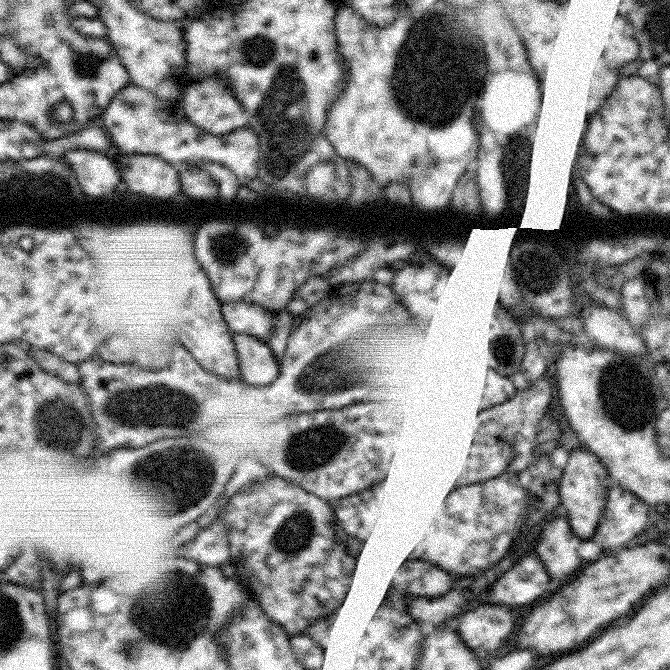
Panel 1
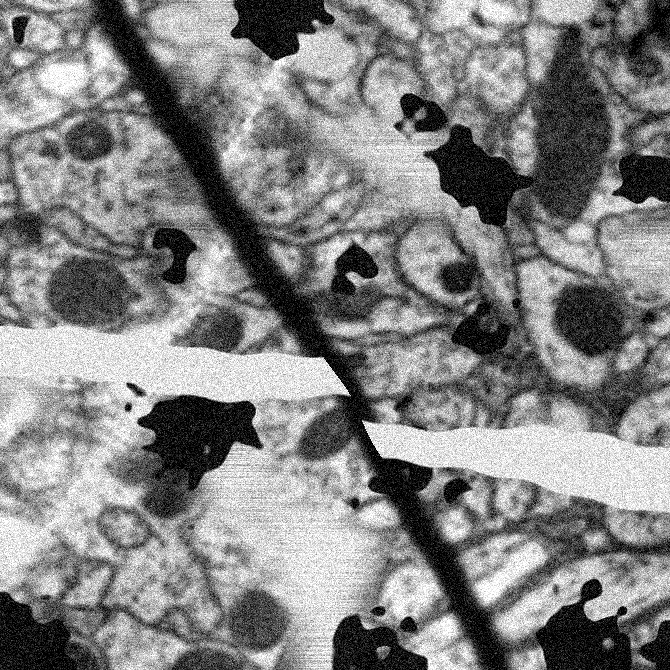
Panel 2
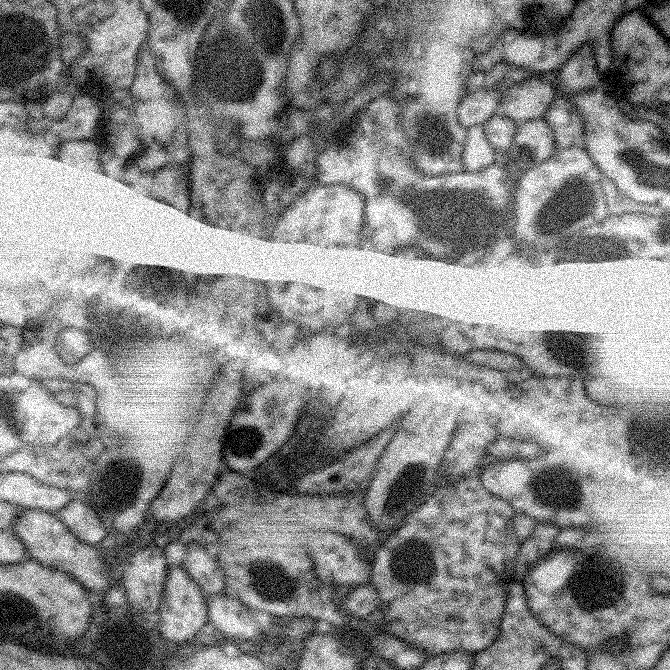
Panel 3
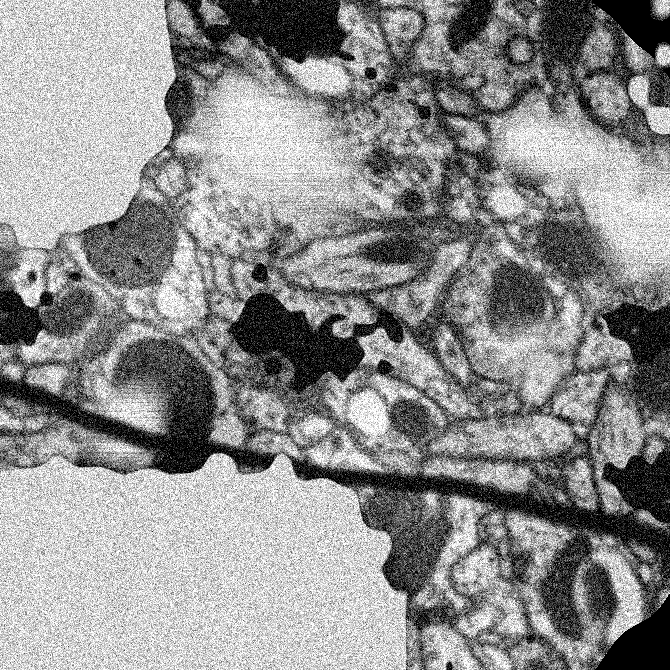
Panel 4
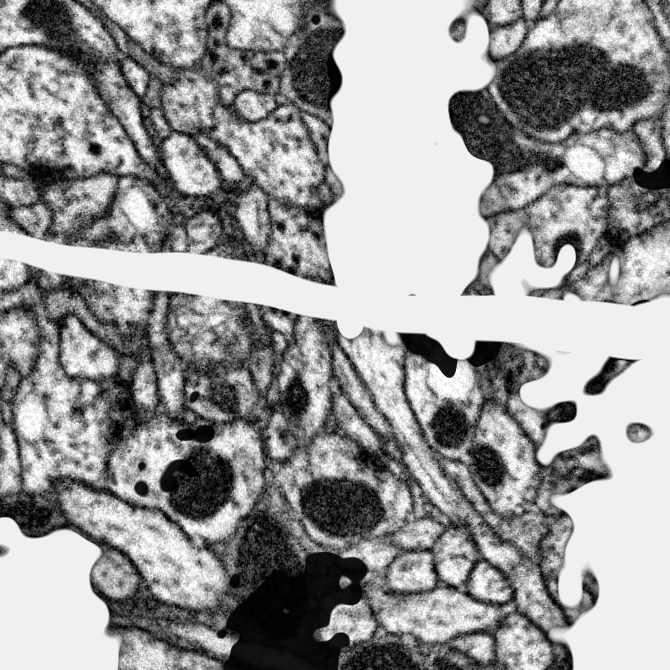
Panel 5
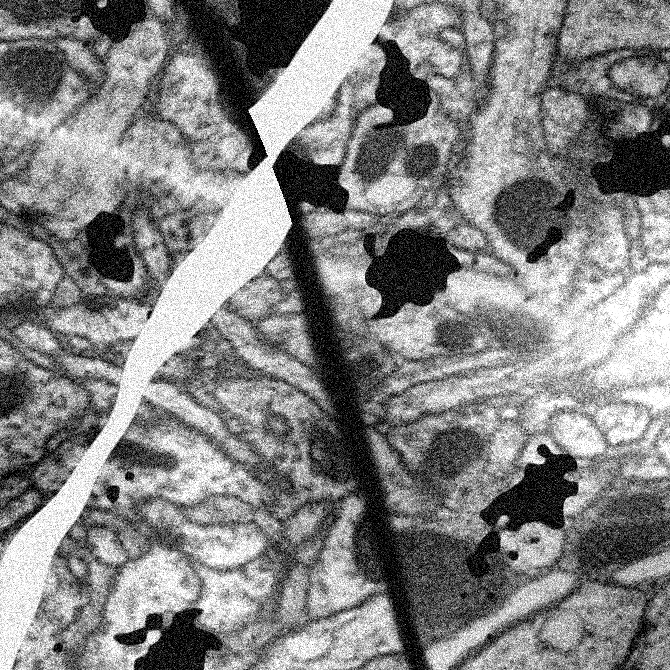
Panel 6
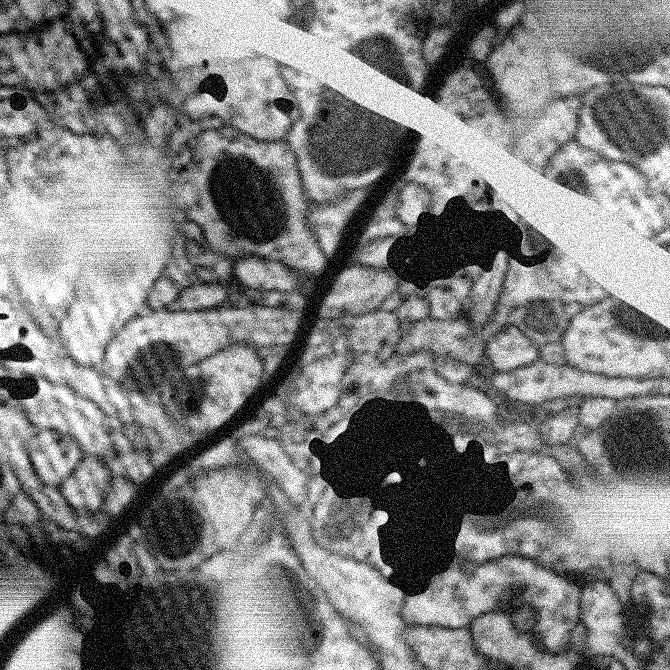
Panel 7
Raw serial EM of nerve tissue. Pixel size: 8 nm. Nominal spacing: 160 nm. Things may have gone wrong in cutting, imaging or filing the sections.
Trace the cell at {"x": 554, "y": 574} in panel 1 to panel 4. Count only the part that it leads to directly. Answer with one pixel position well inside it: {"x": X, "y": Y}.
{"x": 542, "y": 373}

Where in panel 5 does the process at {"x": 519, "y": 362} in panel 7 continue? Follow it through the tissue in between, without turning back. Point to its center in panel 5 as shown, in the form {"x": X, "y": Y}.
{"x": 253, "y": 106}

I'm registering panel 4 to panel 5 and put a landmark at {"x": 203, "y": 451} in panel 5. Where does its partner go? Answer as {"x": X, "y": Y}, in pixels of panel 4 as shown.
{"x": 492, "y": 161}

